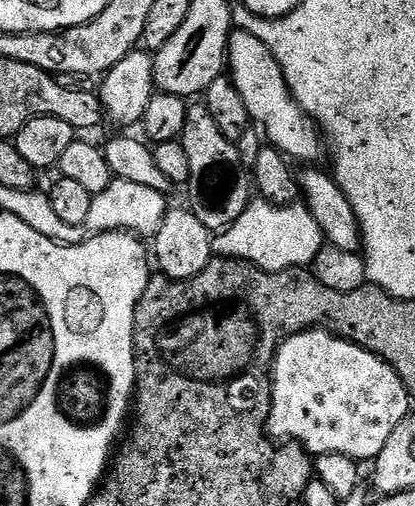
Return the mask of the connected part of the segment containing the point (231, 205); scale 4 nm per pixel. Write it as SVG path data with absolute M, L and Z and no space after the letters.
M197 100L189 106L187 124L183 124L180 136L183 152L187 152L187 161L191 164L191 176L187 183L189 190L188 209L211 232L227 229L248 208L255 198L255 182L250 167L243 164L237 151L237 144L227 140L215 124L211 112L207 112L204 101Z

